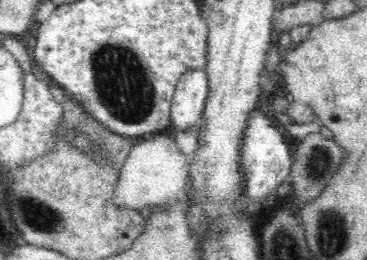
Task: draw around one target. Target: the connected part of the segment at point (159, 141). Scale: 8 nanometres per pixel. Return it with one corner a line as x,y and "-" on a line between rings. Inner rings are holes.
157,131
147,140
139,139
127,154
114,189
115,204
128,209
151,209
153,205
165,205
177,197
189,180
188,162
184,152
177,148
177,139
172,134

